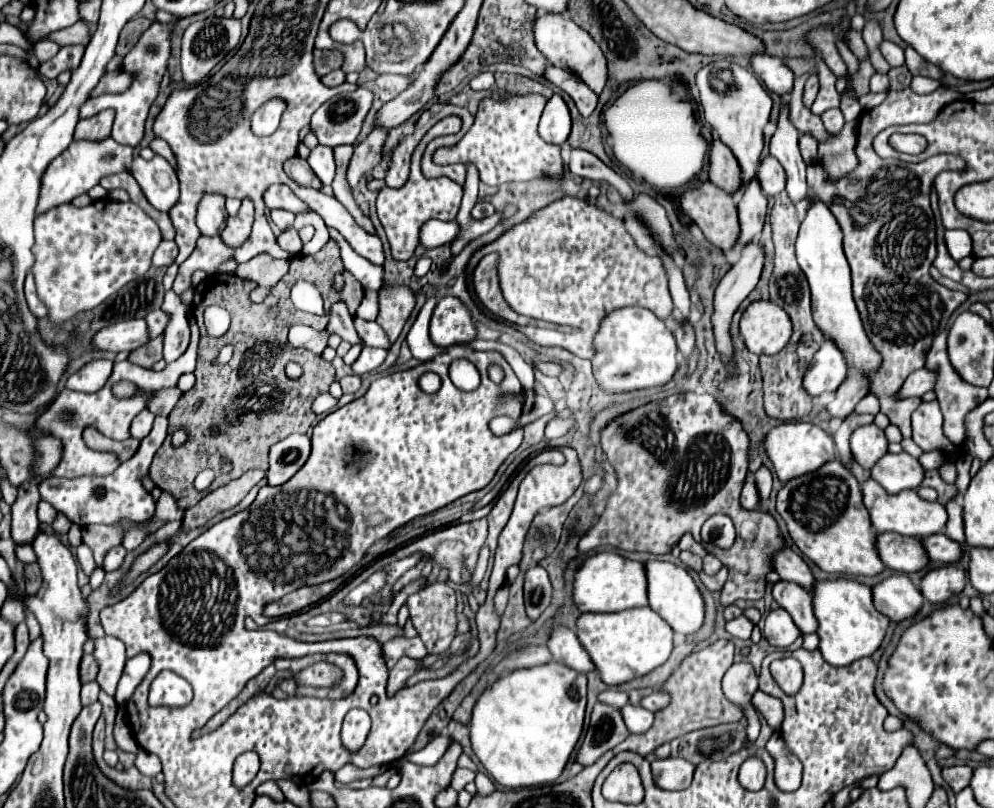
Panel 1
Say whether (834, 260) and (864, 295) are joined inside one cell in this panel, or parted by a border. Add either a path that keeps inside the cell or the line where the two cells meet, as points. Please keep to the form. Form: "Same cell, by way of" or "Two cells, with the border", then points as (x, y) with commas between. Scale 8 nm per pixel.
Two cells, with the border (827, 207), (833, 212), (842, 229), (844, 252), (852, 273), (853, 297), (869, 341), (871, 341), (876, 349)

